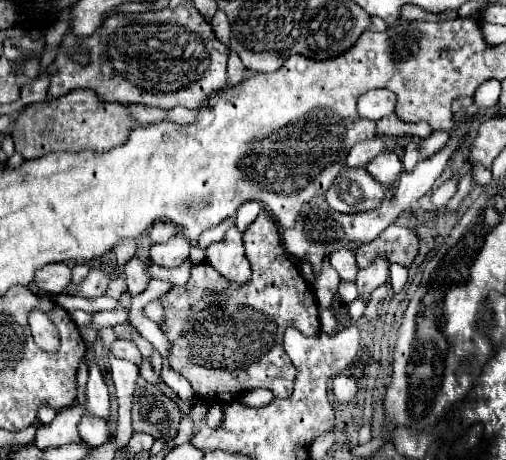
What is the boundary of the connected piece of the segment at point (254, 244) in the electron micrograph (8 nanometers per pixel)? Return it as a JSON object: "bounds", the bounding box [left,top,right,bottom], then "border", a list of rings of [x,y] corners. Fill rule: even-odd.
{"bounds":[161,211,319,405],"border":[[[261,211],[253,225],[243,233],[243,247],[253,271],[249,283],[241,287],[233,285],[209,263],[199,263],[191,267],[191,277],[185,287],[173,287],[161,297],[165,309],[161,329],[171,343],[167,357],[169,367],[181,373],[191,383],[195,397],[207,405],[239,401],[247,391],[257,387],[273,391],[279,399],[291,395],[295,365],[283,351],[283,333],[287,327],[295,327],[303,335],[319,333],[317,301],[311,285],[289,261],[277,225],[267,211]],[[225,291],[231,291],[235,299],[227,299]],[[215,295],[223,295],[223,307],[197,311],[195,319],[191,319],[191,307],[199,299]]]}

